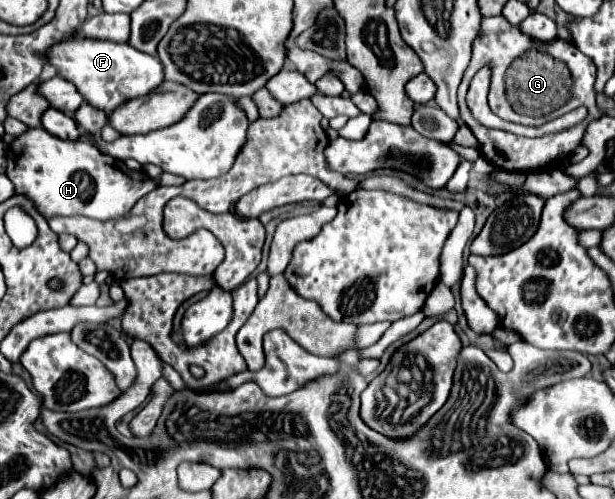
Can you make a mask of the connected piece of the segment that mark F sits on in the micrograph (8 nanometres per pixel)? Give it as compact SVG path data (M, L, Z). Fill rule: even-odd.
M75 32L71 38L65 38L47 50L47 64L57 70L57 76L75 84L87 104L103 112L113 112L125 100L143 96L163 82L163 66L157 58L143 54L129 44L93 40Z

